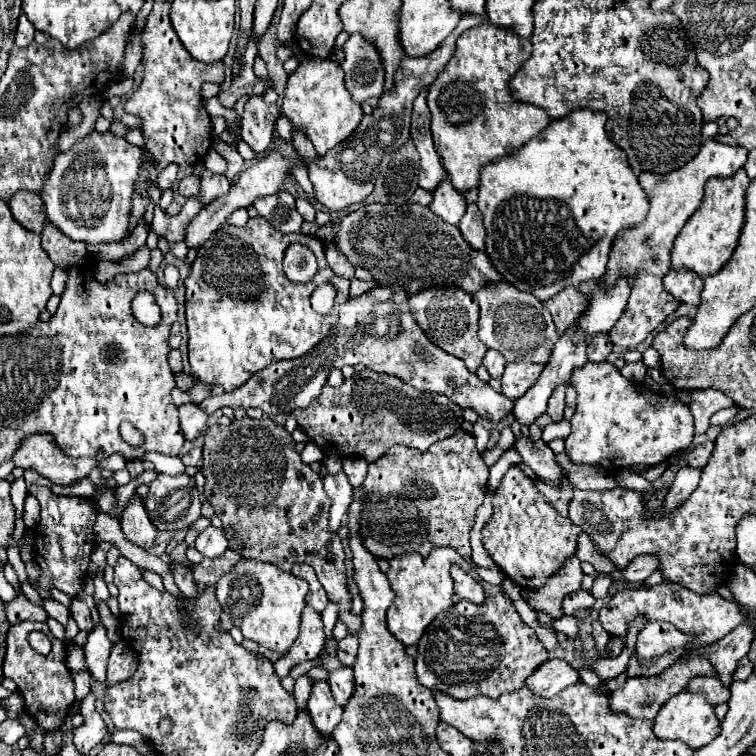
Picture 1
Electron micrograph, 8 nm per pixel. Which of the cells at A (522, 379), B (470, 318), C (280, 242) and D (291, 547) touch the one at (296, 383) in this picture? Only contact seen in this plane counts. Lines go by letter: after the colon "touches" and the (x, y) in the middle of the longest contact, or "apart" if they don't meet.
A: touches (507, 396)
B: touches (435, 343)
C: touches (295, 357)
D: touches (260, 409)

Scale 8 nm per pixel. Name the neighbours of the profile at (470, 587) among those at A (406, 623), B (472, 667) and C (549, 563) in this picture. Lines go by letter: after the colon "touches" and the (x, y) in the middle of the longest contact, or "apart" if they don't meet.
A: touches (451, 577)
B: touches (472, 602)
C: apart

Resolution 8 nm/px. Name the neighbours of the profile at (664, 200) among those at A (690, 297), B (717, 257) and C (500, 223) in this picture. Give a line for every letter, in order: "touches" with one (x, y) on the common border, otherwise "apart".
A: touches (666, 289)
B: touches (697, 209)
C: touches (630, 228)

